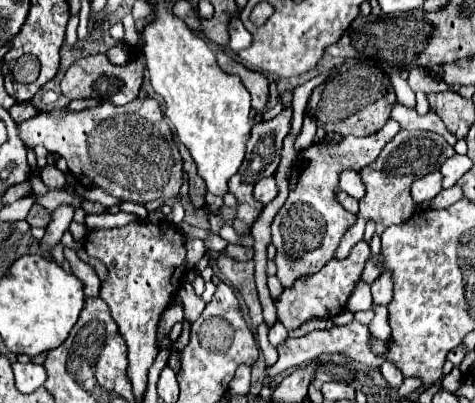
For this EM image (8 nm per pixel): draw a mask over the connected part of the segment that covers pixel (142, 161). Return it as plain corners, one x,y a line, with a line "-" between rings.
150,97
134,99
124,107
104,101
84,111
68,111
64,107
40,111
18,125
18,137
30,149
44,145
56,151
68,161
70,173
84,187
100,187
120,201
146,205
154,199
170,199
178,195
184,181
182,157
172,139
172,131
164,121
158,101

